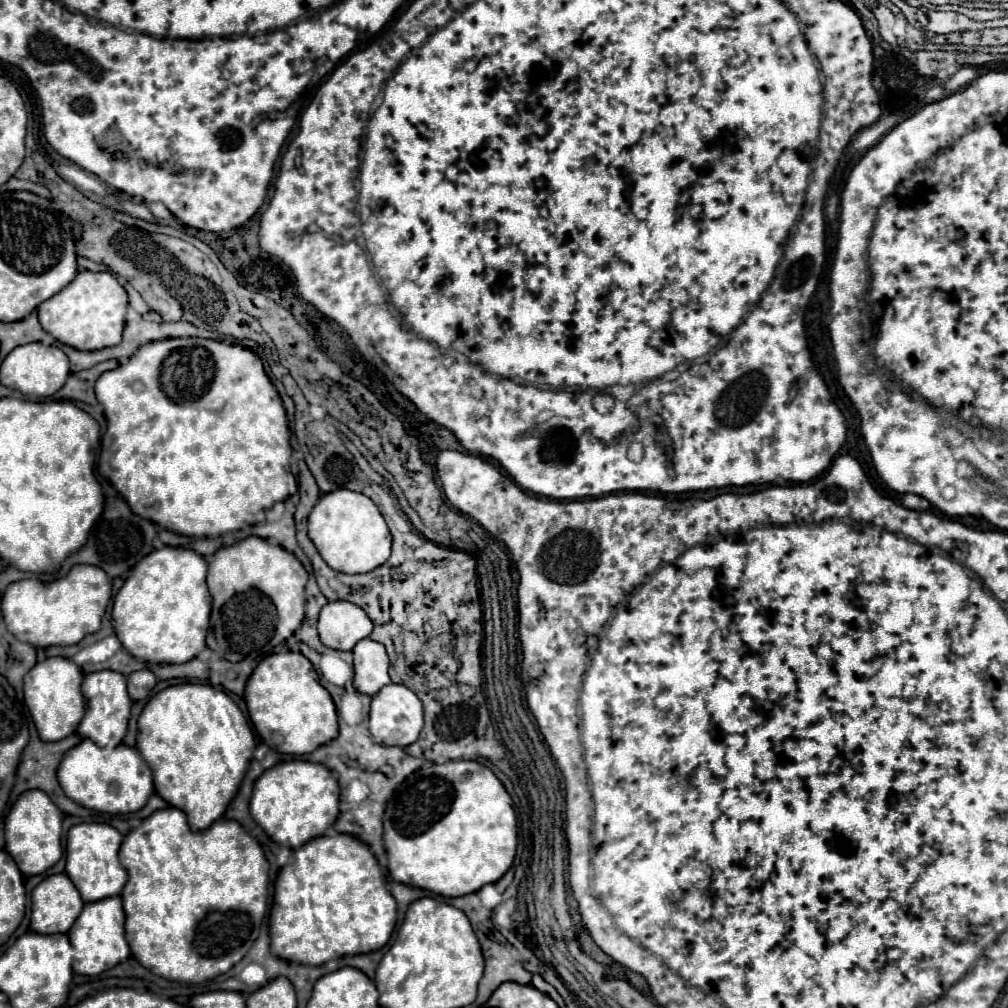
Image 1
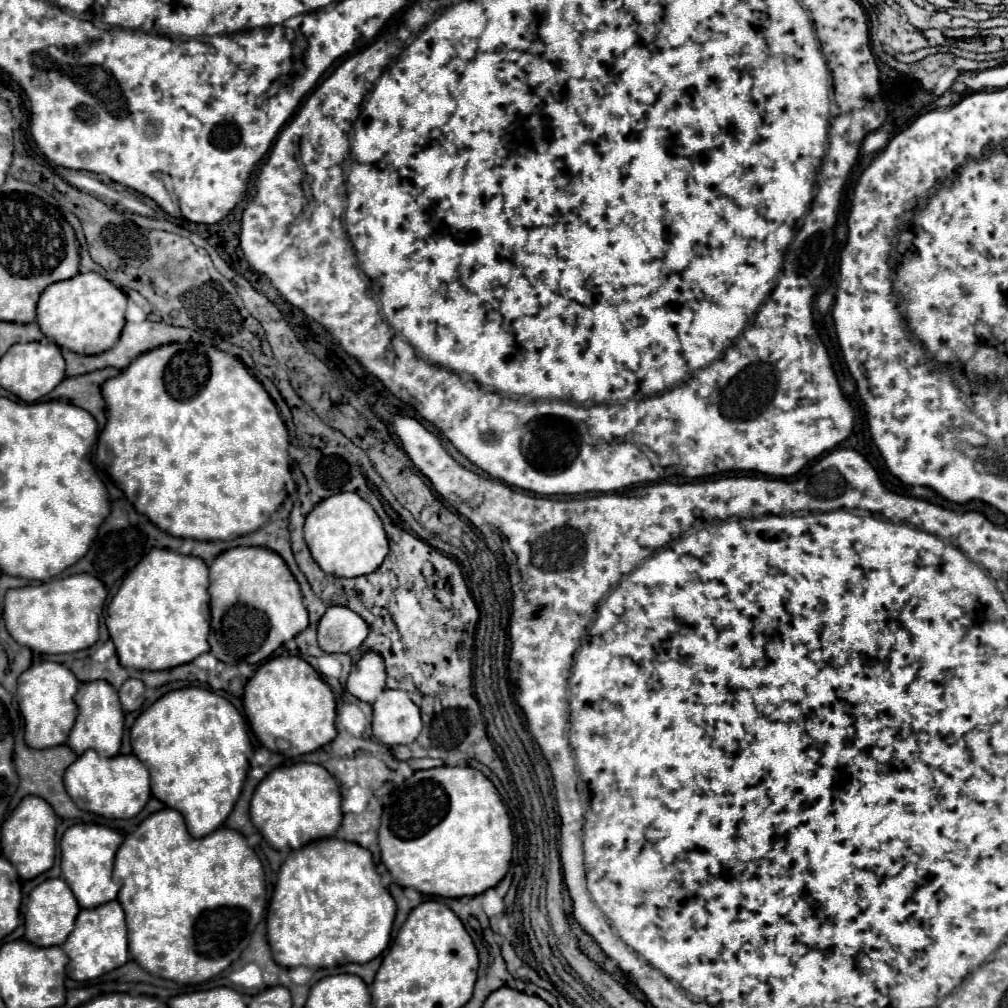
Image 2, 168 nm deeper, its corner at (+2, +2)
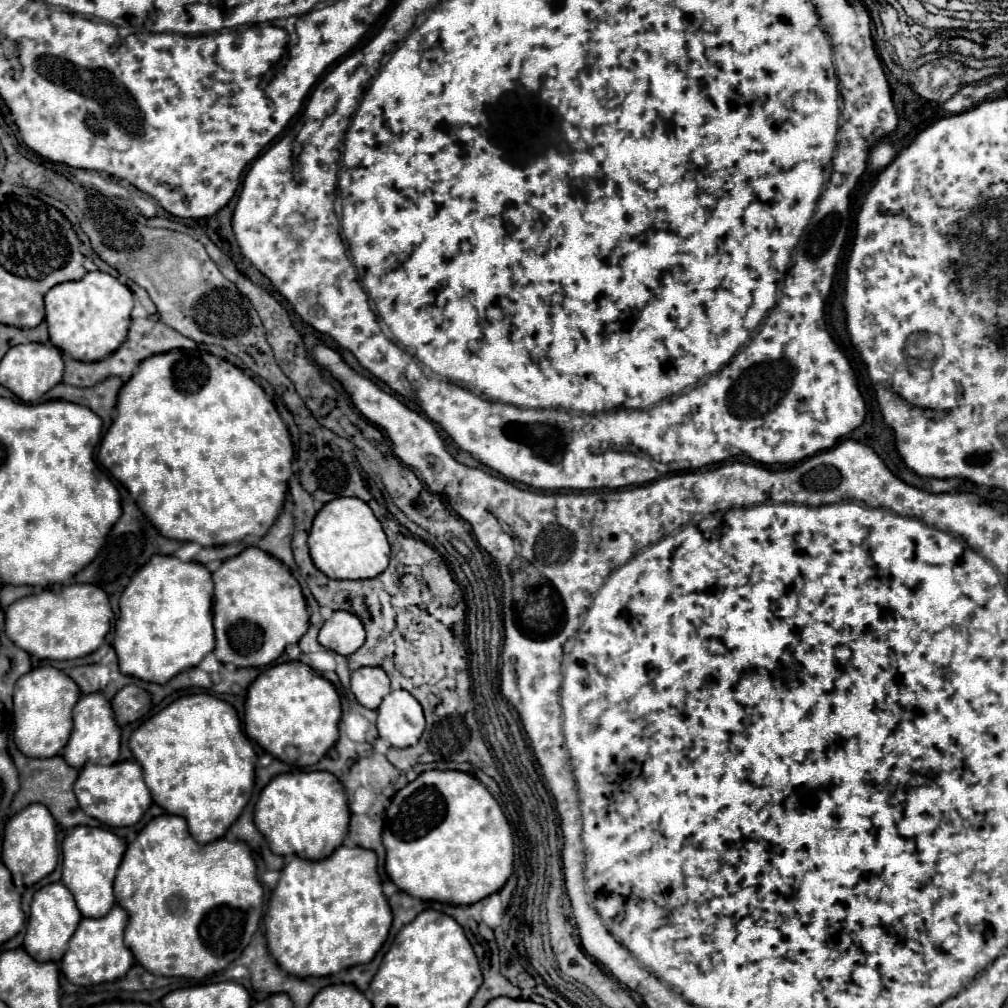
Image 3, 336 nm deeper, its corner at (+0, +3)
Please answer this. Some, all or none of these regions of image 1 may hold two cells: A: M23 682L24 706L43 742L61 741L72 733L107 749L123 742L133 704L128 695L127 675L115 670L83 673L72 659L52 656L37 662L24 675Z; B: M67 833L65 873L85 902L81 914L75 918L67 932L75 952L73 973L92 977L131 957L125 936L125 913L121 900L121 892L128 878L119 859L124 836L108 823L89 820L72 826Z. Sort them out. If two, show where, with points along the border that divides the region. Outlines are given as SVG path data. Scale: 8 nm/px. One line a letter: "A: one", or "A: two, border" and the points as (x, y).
A: two, border (85, 673), (80, 685), (85, 707), (81, 719), (74, 730), (75, 732)
B: two, border (120, 895), (110, 895), (100, 900), (87, 901), (85, 903)

